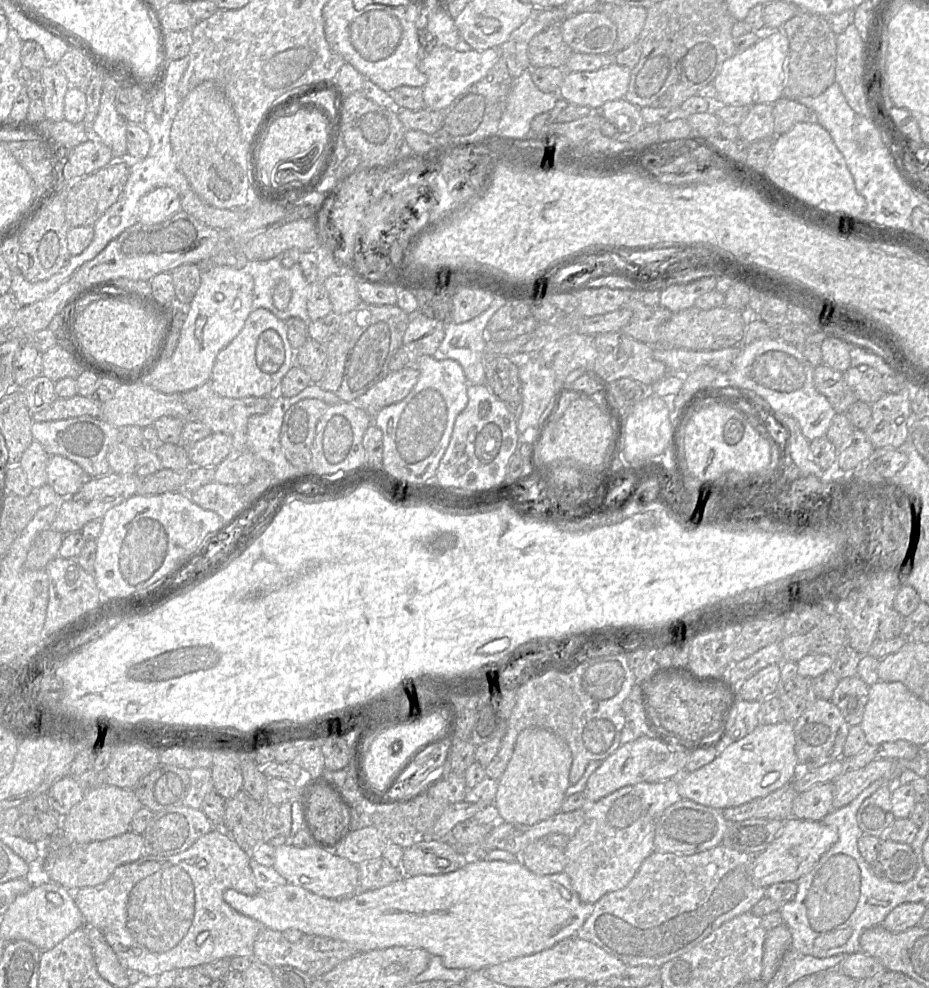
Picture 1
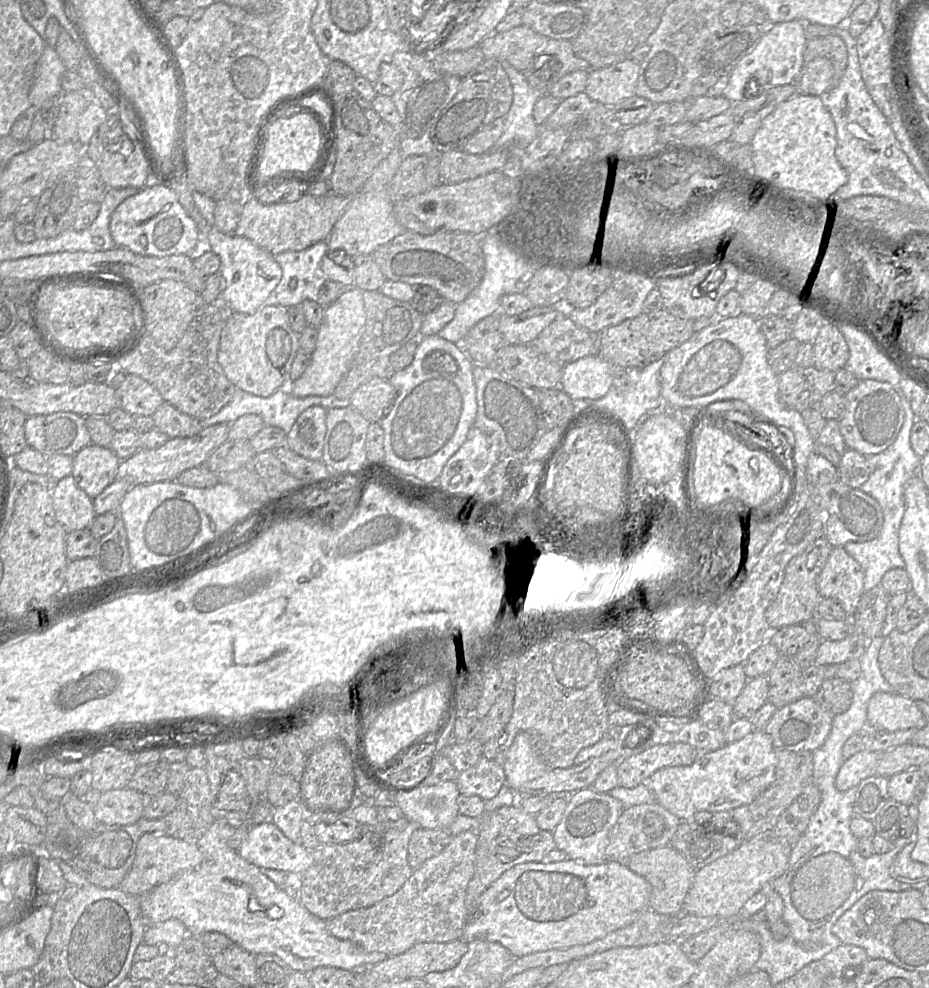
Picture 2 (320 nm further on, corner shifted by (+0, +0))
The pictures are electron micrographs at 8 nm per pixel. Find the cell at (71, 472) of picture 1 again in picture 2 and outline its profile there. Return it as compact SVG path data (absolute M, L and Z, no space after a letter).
M90 443L73 456L71 476L93 499L116 479L120 461L110 447Z

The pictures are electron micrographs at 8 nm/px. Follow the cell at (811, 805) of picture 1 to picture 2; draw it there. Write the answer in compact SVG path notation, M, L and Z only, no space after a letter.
M862 750L846 759L835 778L837 790L847 791L852 787L857 787L863 779L876 775L880 754Z

